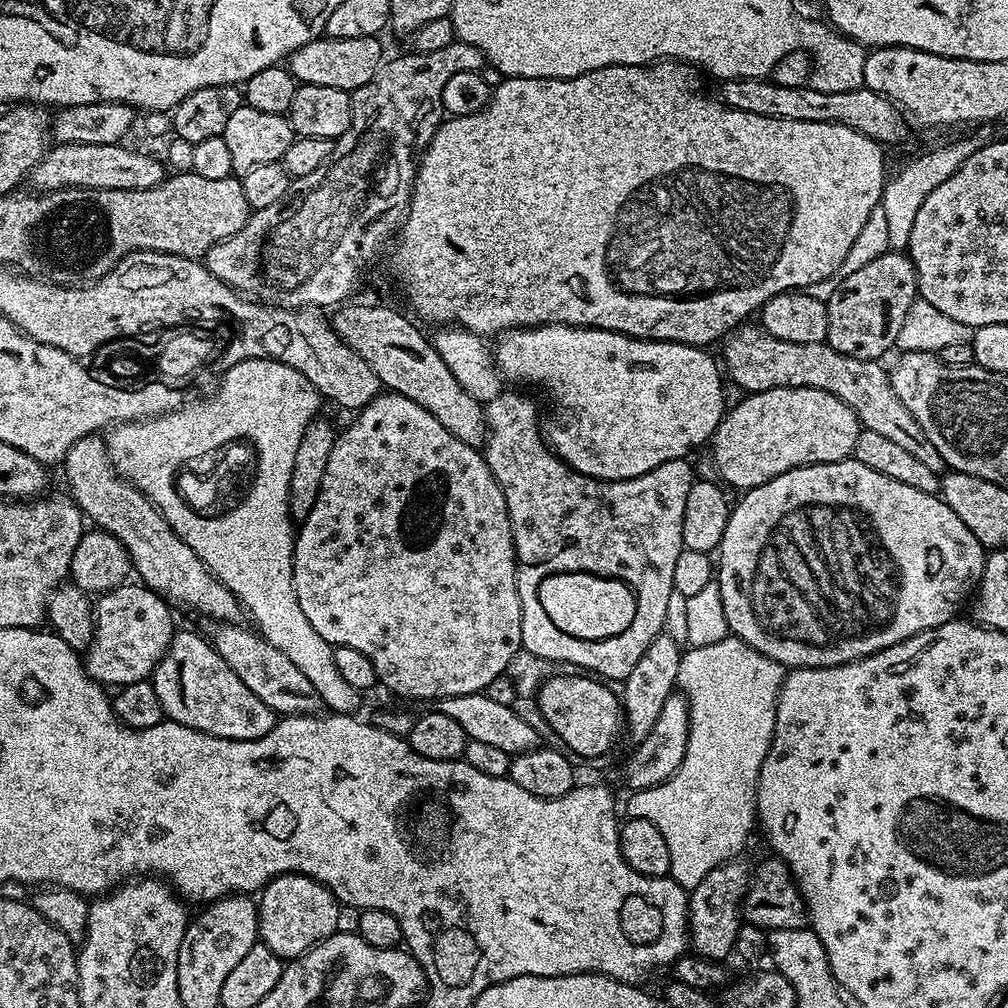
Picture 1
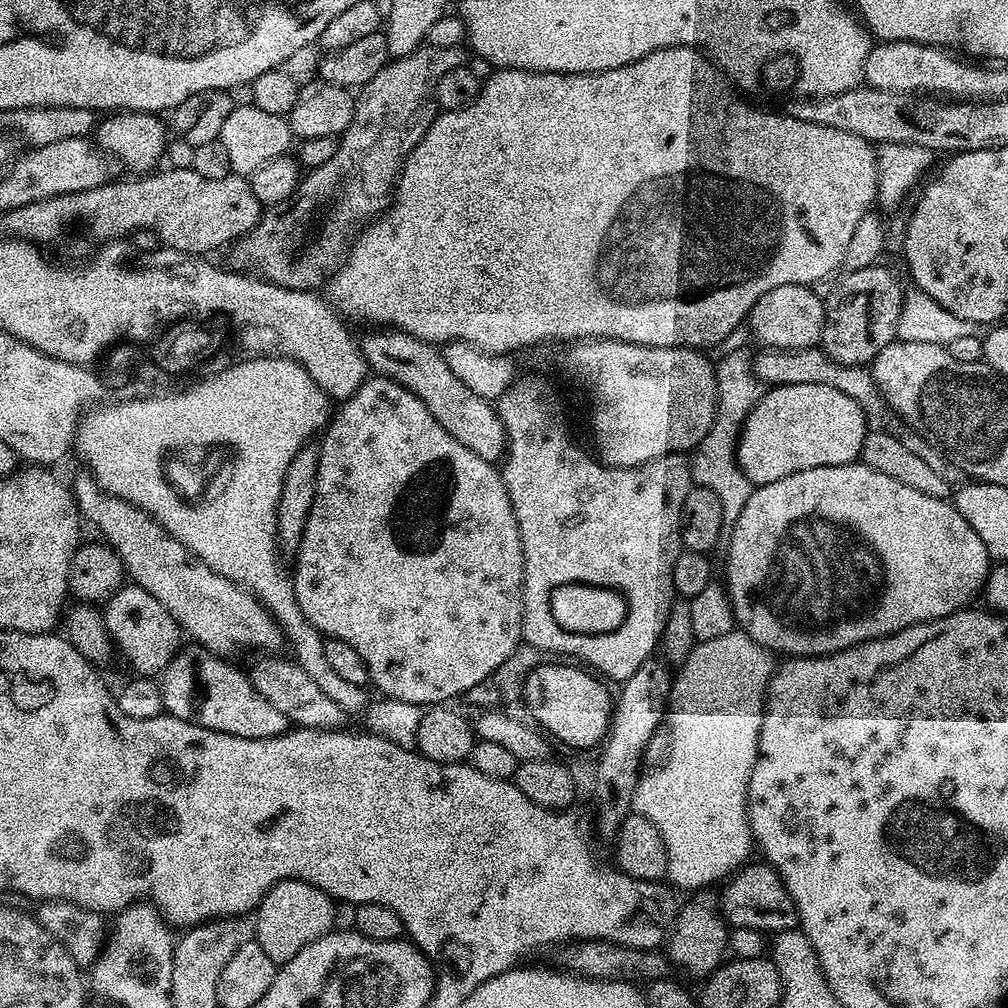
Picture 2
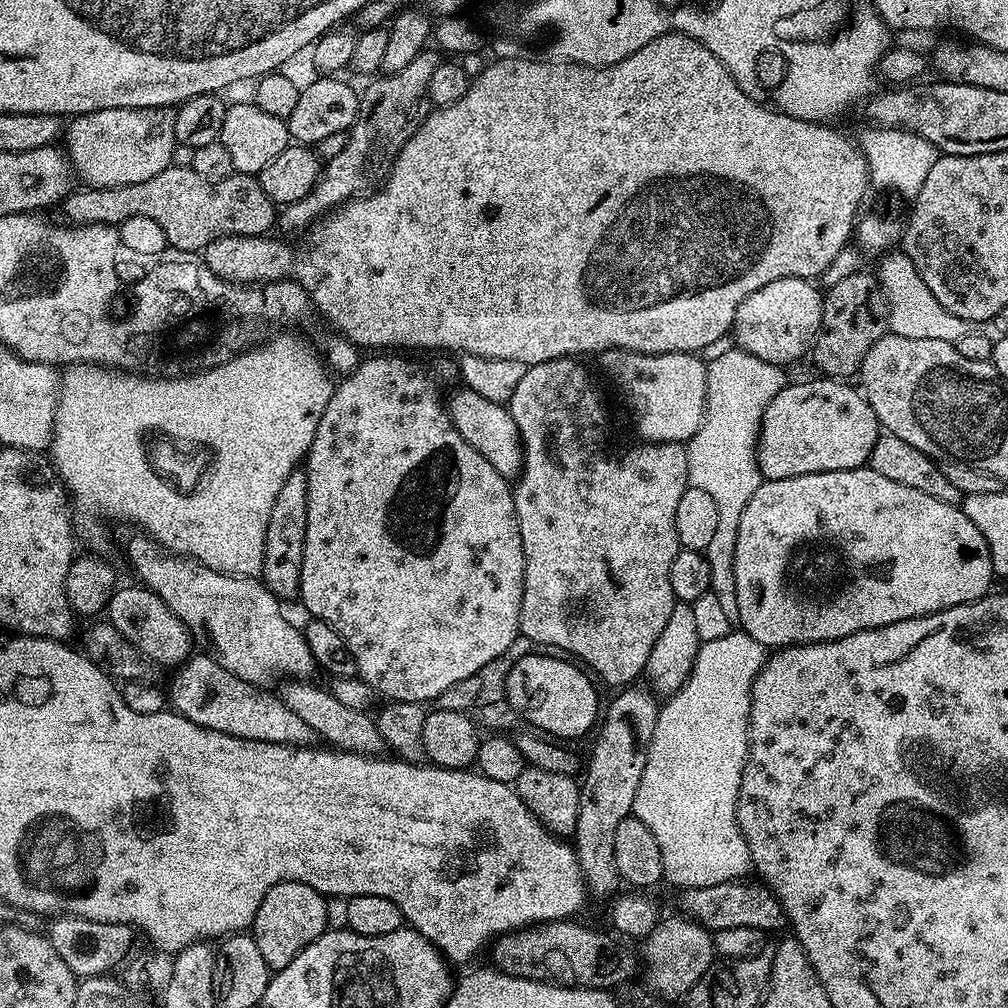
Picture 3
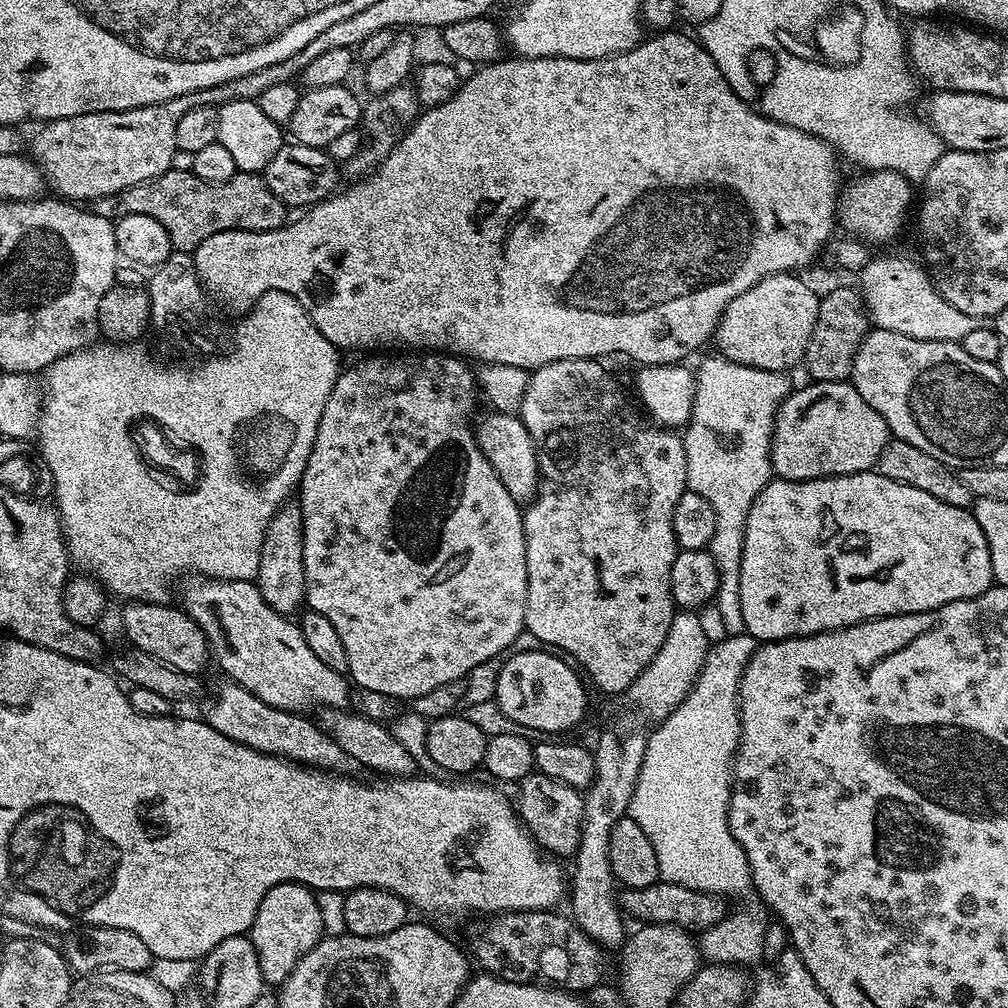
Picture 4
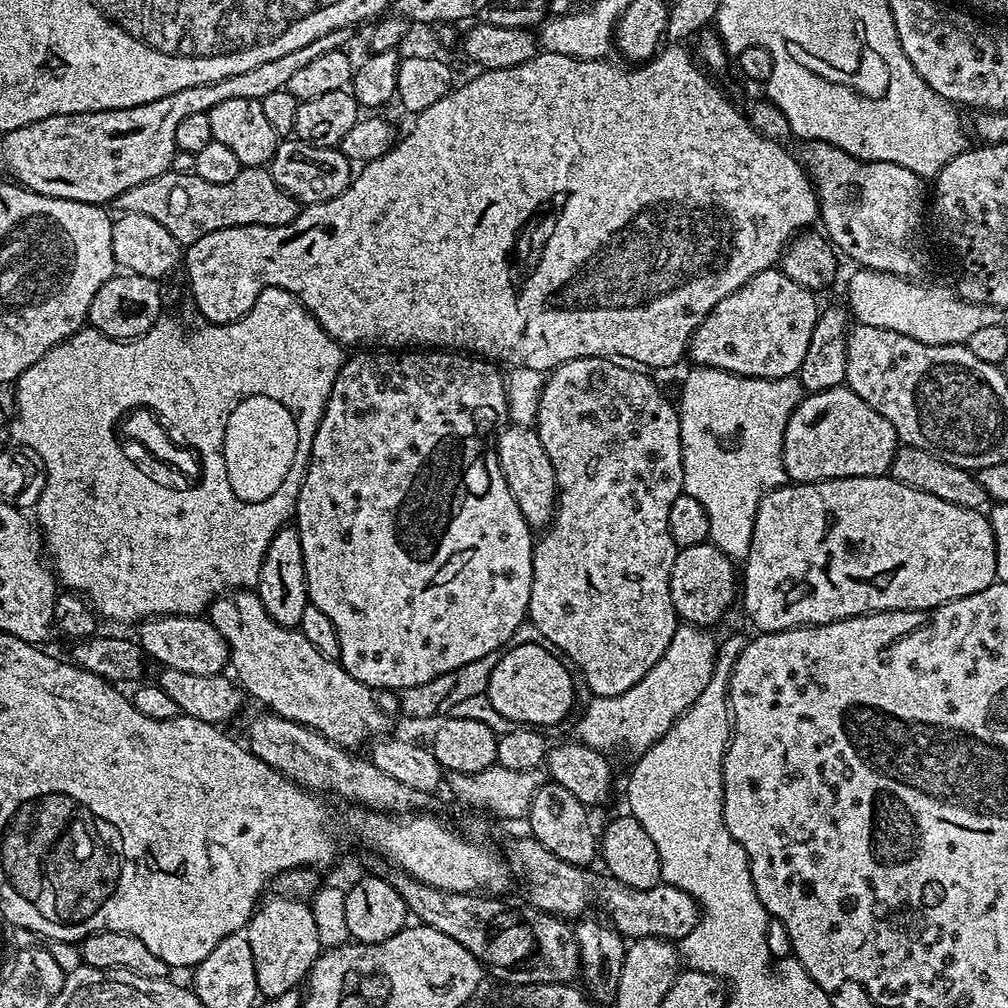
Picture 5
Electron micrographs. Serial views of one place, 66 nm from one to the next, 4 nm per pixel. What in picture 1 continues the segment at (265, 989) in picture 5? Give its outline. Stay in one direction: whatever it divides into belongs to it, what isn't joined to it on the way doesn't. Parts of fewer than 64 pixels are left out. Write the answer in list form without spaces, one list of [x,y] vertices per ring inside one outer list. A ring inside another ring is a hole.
[[[300,876],[298,882],[300,884],[266,884],[258,896],[259,943],[275,948],[281,958],[295,958],[302,950],[330,938],[338,919],[338,907],[334,906],[330,889],[309,876]]]

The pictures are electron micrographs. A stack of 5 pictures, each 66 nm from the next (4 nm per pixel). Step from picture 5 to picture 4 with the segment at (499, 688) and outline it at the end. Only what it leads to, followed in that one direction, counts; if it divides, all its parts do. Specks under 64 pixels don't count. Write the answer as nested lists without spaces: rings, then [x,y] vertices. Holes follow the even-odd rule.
[[[533,646],[524,651],[513,651],[511,655],[501,666],[500,673],[497,671],[494,676],[494,701],[500,712],[508,715],[524,730],[570,731],[583,718],[584,711],[588,708],[588,692],[584,689],[585,681],[581,673],[567,659],[561,658],[552,650],[541,650]]]

